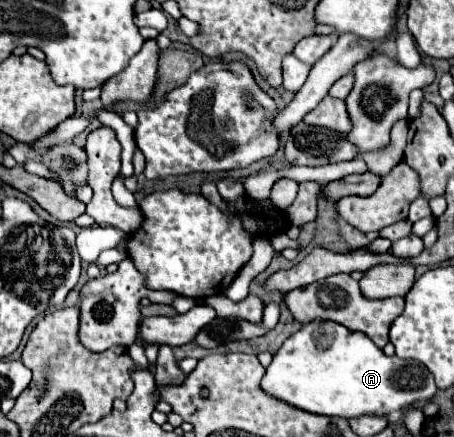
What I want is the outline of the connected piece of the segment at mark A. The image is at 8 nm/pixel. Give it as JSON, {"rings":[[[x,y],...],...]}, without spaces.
{"rings":[[[310,321],[274,353],[260,389],[308,413],[352,419],[358,415],[388,415],[390,411],[402,411],[406,405],[430,401],[436,383],[422,363],[384,355],[360,331],[350,331],[334,321]]]}

